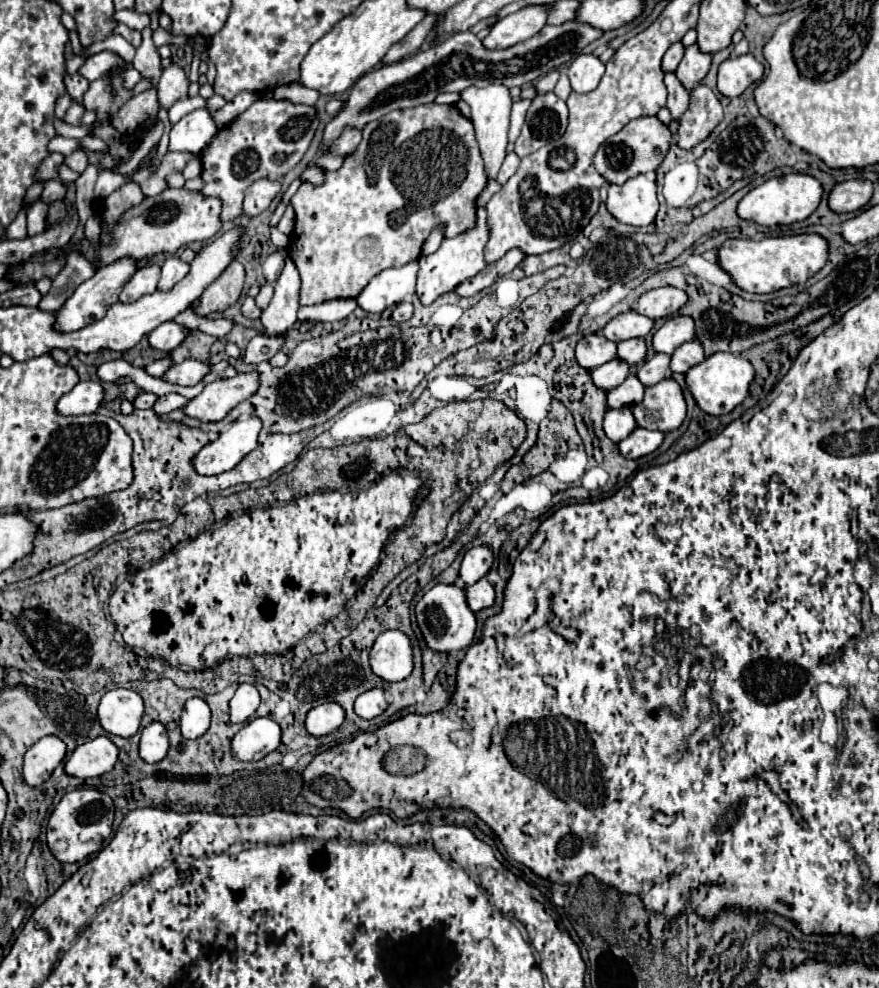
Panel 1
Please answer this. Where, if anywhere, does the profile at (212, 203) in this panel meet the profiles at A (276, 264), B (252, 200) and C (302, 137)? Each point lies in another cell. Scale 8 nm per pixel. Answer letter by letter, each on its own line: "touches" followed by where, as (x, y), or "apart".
A: apart
B: apart
C: touches (219, 198)

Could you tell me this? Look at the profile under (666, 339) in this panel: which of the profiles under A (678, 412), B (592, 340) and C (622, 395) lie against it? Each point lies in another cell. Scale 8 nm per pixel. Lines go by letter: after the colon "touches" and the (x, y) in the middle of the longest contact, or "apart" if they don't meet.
A: apart
B: apart
C: apart

